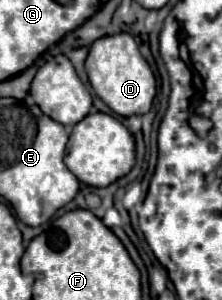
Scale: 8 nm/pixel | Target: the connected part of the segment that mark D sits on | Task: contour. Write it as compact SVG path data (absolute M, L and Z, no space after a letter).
M117 33L109 37L97 39L87 55L85 61L85 71L89 75L89 83L93 91L99 95L103 103L111 107L121 117L131 117L131 115L143 115L151 109L153 97L155 97L155 77L143 55L139 53L137 43L129 33Z

